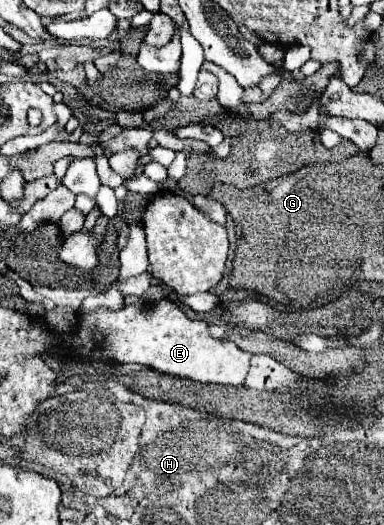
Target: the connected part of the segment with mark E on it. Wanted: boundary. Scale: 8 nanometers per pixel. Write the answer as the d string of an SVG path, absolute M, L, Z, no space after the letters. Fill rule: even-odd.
M167 299L155 305L127 305L119 311L101 309L93 315L87 315L79 329L67 337L67 343L83 357L117 363L141 363L171 377L233 387L243 385L251 359L251 355L235 347L235 343L211 337L207 323L189 319L175 303ZM149 307L153 311L145 315L145 309Z

